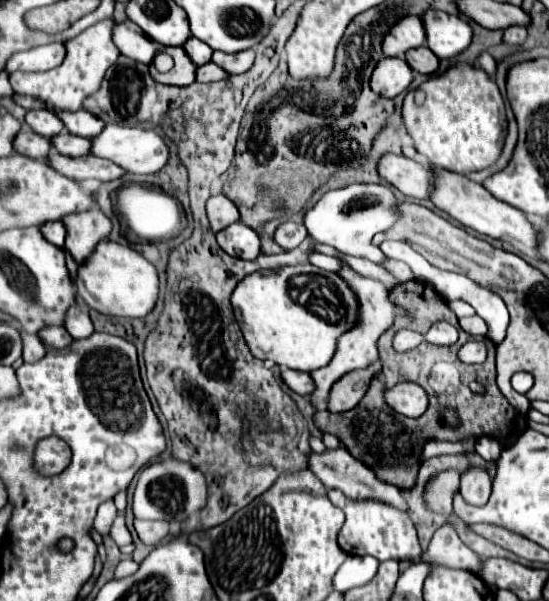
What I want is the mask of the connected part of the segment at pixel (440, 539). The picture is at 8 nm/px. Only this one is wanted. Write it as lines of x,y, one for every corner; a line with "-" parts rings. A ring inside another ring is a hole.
444,524
436,530
430,546
420,554
422,562
430,562
432,566
446,566
446,568
460,568
472,574
480,574
482,558
474,554
456,534
450,524

